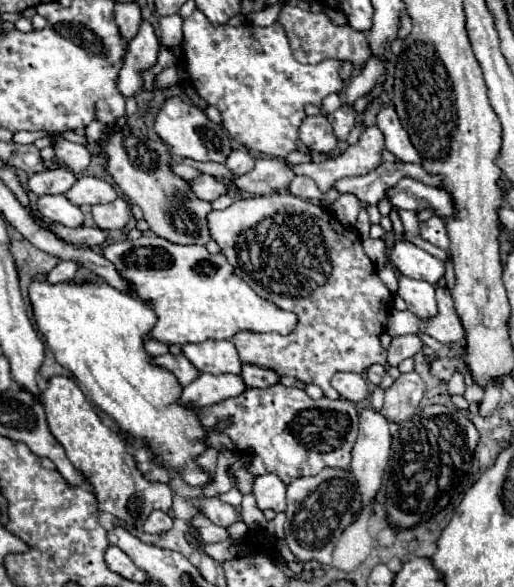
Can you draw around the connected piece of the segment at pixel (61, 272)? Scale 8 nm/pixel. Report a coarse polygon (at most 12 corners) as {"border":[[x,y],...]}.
{"border":[[61,261],[49,271],[49,281],[71,281],[79,265]]}

